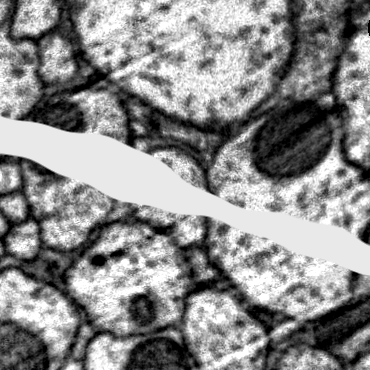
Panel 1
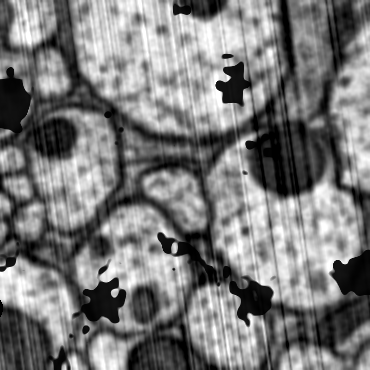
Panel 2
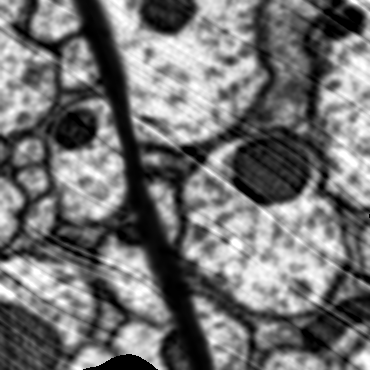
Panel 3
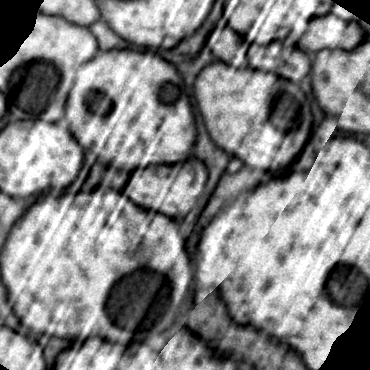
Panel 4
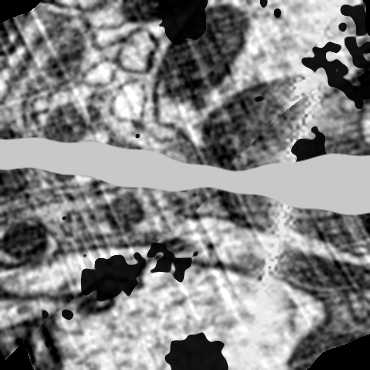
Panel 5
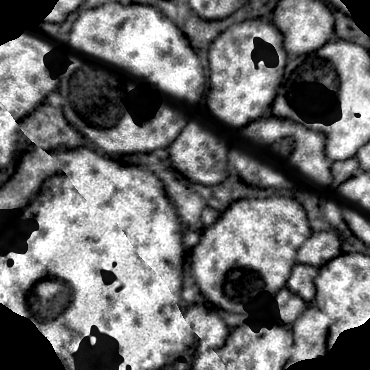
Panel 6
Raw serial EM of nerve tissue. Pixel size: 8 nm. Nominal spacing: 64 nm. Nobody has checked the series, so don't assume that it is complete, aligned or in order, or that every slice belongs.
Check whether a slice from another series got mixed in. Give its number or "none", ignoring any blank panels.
5

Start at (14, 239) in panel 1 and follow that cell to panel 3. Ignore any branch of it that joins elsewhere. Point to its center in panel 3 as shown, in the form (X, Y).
(39, 220)

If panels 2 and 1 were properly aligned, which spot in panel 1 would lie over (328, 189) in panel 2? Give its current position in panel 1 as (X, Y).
(336, 165)

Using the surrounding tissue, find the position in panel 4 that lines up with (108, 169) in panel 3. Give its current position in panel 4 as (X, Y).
(235, 121)

